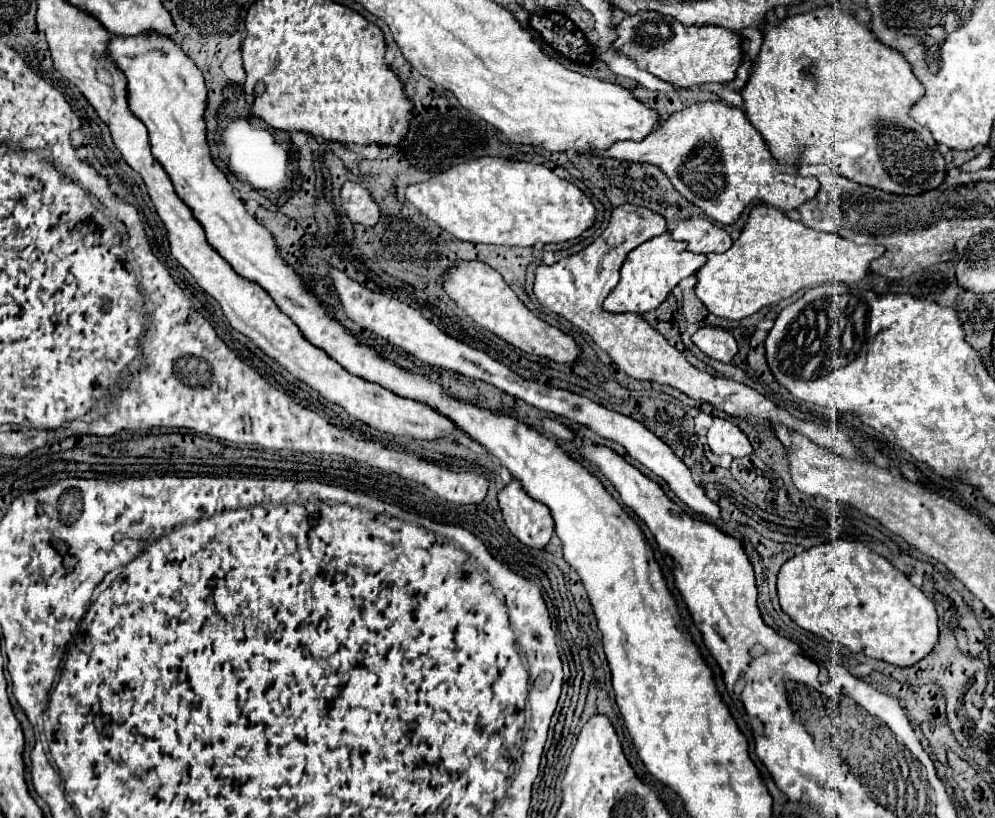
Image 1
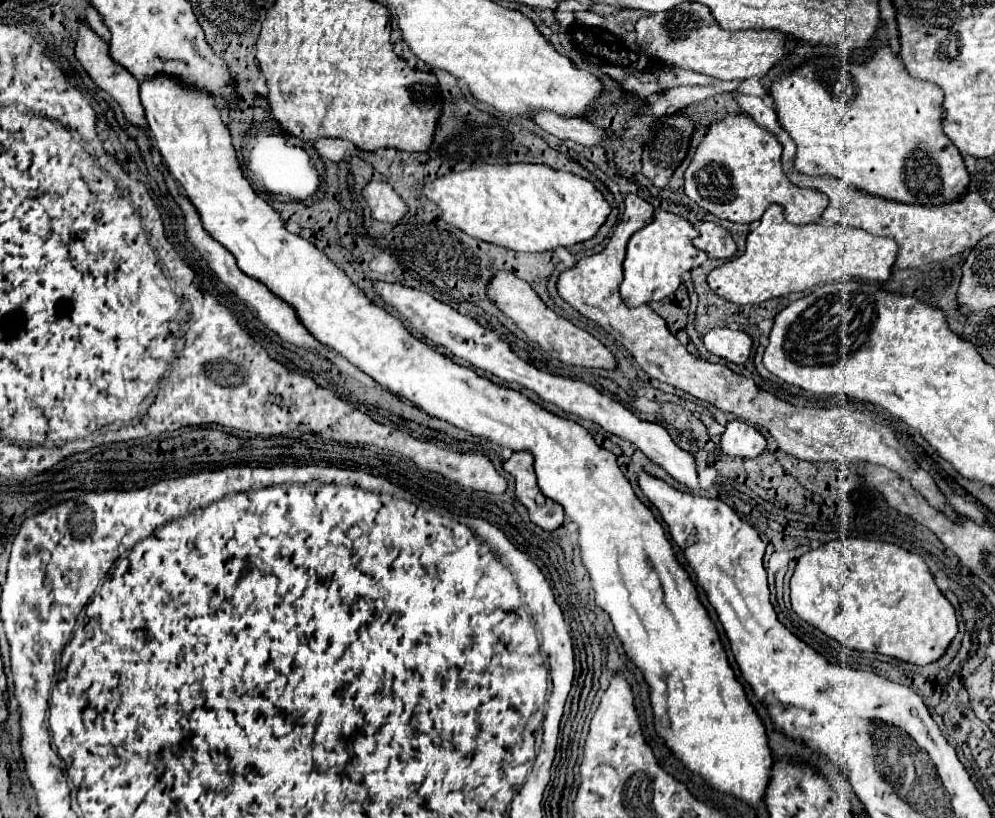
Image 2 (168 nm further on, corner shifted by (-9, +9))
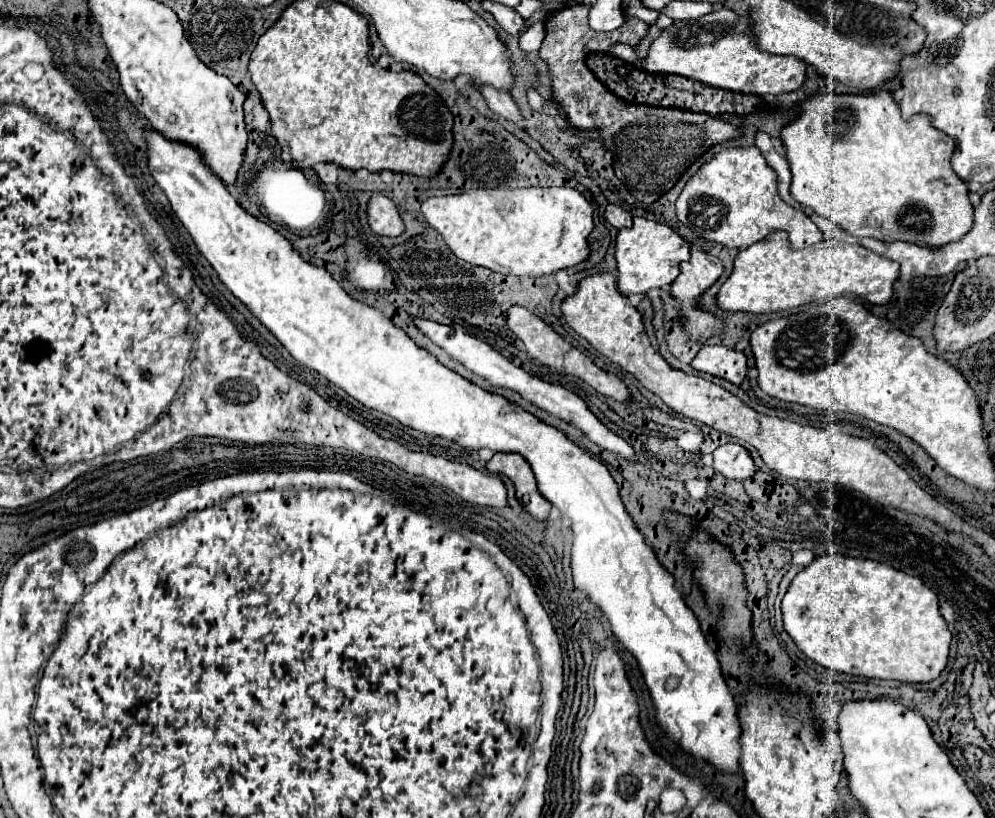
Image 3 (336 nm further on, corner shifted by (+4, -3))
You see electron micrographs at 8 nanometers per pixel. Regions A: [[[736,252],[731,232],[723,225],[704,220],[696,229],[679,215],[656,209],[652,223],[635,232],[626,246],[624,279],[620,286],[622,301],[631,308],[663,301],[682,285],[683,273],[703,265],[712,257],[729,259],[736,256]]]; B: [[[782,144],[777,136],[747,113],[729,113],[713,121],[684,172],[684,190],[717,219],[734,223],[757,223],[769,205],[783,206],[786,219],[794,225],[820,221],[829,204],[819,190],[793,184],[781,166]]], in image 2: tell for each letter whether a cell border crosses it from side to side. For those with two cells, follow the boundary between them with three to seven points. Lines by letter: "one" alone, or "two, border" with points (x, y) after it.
A: two, border (697, 229), (697, 234), (691, 241), (710, 257)
B: one

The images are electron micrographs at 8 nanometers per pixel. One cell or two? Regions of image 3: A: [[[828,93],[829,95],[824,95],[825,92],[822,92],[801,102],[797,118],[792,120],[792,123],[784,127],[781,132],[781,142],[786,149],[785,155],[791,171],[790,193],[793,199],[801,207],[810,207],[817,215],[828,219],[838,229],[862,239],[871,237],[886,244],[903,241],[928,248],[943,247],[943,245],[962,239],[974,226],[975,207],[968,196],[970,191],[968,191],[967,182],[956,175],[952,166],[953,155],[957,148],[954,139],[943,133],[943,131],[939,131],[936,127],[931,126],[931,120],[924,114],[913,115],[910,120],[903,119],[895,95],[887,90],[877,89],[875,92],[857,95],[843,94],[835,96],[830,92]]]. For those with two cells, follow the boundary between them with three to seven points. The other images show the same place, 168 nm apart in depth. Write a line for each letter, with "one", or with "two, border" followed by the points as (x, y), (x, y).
A: one

